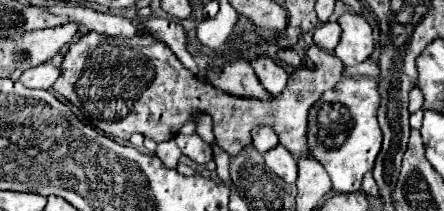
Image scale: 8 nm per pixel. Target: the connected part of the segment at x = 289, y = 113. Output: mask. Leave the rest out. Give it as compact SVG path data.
M86 32L72 42L70 50L66 52L60 64L60 78L54 82L52 90L80 108L84 118L94 128L118 142L128 142L134 132L140 132L154 142L170 140L192 114L206 112L214 120L216 142L230 156L240 154L240 150L250 142L250 130L256 126L274 128L280 136L280 144L286 146L294 156L300 156L308 154L308 110L324 90L332 88L340 80L344 68L334 54L328 54L322 48L308 48L308 56L314 62L314 68L296 70L288 78L284 92L274 100L240 100L220 92L202 78L192 76L192 72L188 72L174 56L174 52L152 34L138 32L132 38L118 38Z

